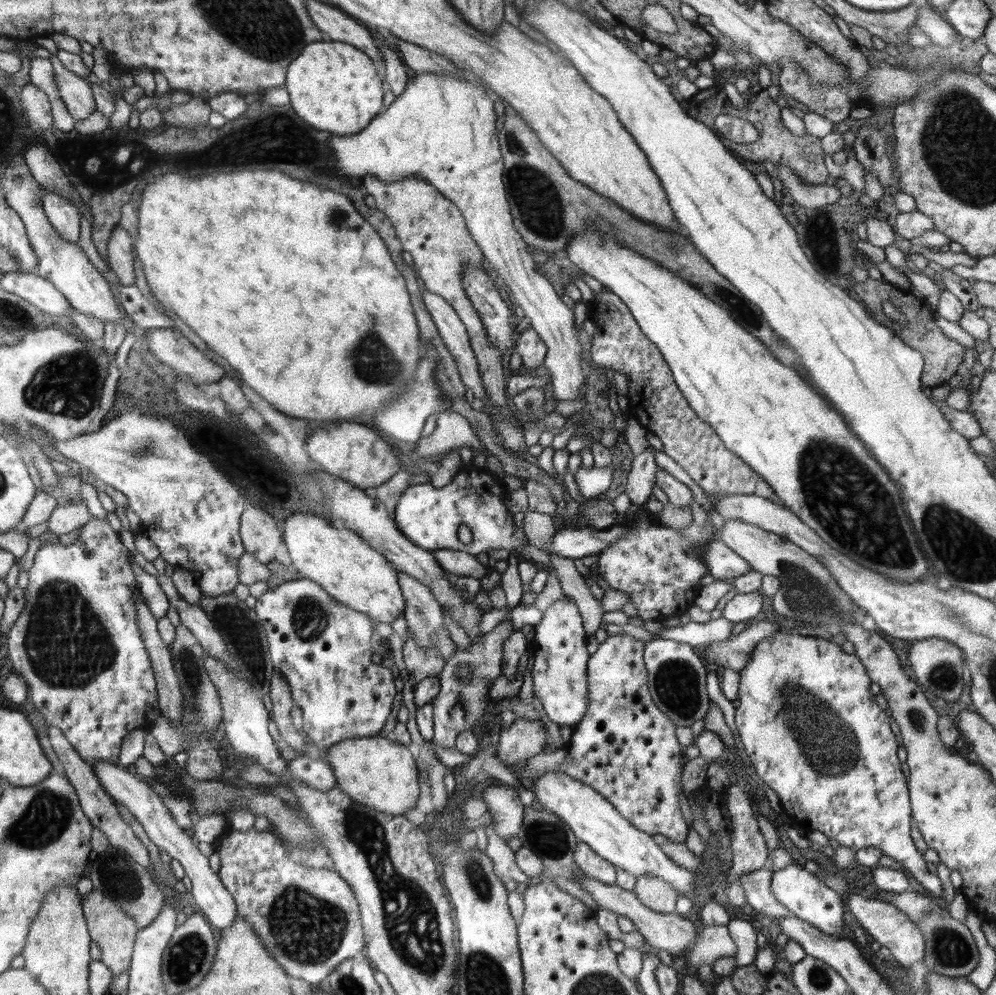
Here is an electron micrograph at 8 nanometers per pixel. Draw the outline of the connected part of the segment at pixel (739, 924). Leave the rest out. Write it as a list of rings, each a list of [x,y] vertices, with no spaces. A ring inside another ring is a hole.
[[[730,919],[727,928],[737,947],[735,955],[737,968],[753,964],[758,950],[755,928],[750,922],[740,919]]]

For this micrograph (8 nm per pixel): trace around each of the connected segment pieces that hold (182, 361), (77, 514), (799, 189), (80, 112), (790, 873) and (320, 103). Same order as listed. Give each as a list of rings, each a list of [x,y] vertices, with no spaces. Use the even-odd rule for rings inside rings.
[[[177,328],[147,329],[145,346],[165,367],[188,375],[196,384],[218,382],[224,368],[195,347]]]
[[[82,501],[68,505],[57,505],[47,520],[48,531],[54,534],[66,535],[81,528],[91,519],[89,508]]]
[[[778,165],[777,178],[784,182],[792,198],[804,208],[818,208],[834,204],[840,198],[840,189],[834,185],[806,184],[802,182],[791,168]]]
[[[52,55],[49,60],[53,66],[54,82],[70,116],[75,121],[86,120],[97,109],[88,81],[64,68],[56,55]]]
[[[790,863],[786,867],[773,871],[771,880],[772,893],[778,902],[788,908],[789,913],[802,921],[818,928],[830,936],[838,936],[844,925],[844,897],[832,890],[825,881],[808,872],[801,863]]]
[[[330,41],[308,44],[287,68],[285,87],[294,112],[316,130],[338,136],[360,132],[379,114],[385,82],[372,60],[351,44]]]

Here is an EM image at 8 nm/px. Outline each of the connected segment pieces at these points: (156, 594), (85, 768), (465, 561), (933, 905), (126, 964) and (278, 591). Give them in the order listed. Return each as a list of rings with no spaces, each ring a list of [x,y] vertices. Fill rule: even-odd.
[[[129,552],[128,562],[134,572],[134,579],[137,582],[137,589],[142,593],[145,603],[148,605],[150,612],[159,620],[166,616],[166,611],[169,608],[169,598],[162,590],[160,583],[156,577],[147,574],[136,565],[134,554]]]
[[[46,722],[46,728],[52,744],[54,752],[56,752],[60,762],[64,765],[66,771],[66,778],[70,781],[72,788],[76,791],[79,798],[79,805],[84,811],[84,814],[88,817],[93,828],[100,828],[108,838],[109,844],[112,846],[119,846],[124,852],[127,852],[135,861],[138,861],[140,865],[150,868],[150,853],[149,849],[145,847],[143,841],[139,840],[130,826],[122,820],[116,805],[114,805],[113,798],[104,790],[99,778],[95,775],[95,772],[91,765],[86,764],[81,756],[73,749],[70,741],[62,734],[62,731],[51,724]]]
[[[452,549],[432,551],[438,565],[451,576],[468,576],[478,580],[489,576],[493,568],[487,568],[478,562],[475,555]]]
[[[911,890],[880,900],[894,905],[920,929],[920,933],[925,939],[923,963],[928,972],[950,977],[968,977],[968,974],[972,973],[972,970],[978,966],[980,953],[970,930],[962,922],[954,920],[947,910],[940,908],[936,902],[932,902],[930,897]]]
[[[95,888],[83,900],[83,915],[89,931],[91,940],[99,946],[102,953],[100,961],[112,971],[112,974],[117,974],[126,971],[130,967],[133,948],[135,943],[135,936],[139,930],[136,921],[132,916],[126,915],[120,905],[106,897],[104,893]]]
[[[299,578],[294,581],[286,581],[284,584],[278,585],[275,589],[268,589],[262,596],[257,599],[254,608],[256,614],[259,616],[260,624],[267,636],[267,643],[269,644],[269,655],[274,670],[279,670],[282,676],[287,680],[288,686],[291,690],[291,697],[293,704],[300,708],[303,715],[303,735],[308,735],[312,739],[313,746],[318,746],[322,750],[321,758],[326,760],[328,747],[340,742],[344,739],[354,739],[357,737],[372,737],[378,735],[382,730],[389,714],[392,711],[392,701],[394,696],[398,693],[394,686],[394,679],[392,670],[382,666],[379,662],[373,660],[374,653],[377,650],[377,633],[373,628],[373,621],[363,612],[358,612],[337,600],[334,600],[320,585],[316,584],[310,579]]]

